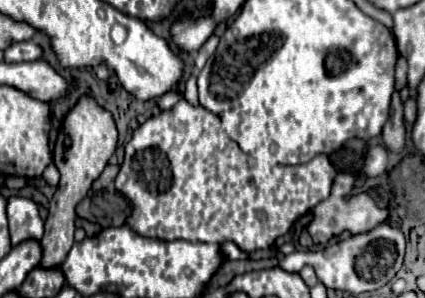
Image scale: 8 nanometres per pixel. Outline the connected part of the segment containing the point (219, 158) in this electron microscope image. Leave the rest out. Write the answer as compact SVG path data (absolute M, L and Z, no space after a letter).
M181 99L171 109L151 115L133 131L129 143L125 145L125 159L115 179L115 187L131 199L133 213L129 225L143 237L207 243L235 241L241 249L255 251L273 245L273 239L287 233L297 217L327 199L335 175L337 171L329 163L327 155L317 155L315 159L295 167L259 167L233 139L227 137L217 115L201 105L191 105L187 99Z

